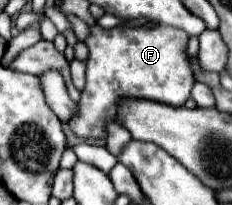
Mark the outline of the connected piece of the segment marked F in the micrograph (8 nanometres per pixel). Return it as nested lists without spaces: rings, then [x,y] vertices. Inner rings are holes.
[[[90,27],[86,45],[90,49],[86,67],[86,87],[78,111],[68,121],[72,133],[82,139],[106,139],[106,123],[118,123],[118,99],[154,99],[182,107],[193,86],[193,73],[187,58],[188,35],[174,27]]]

